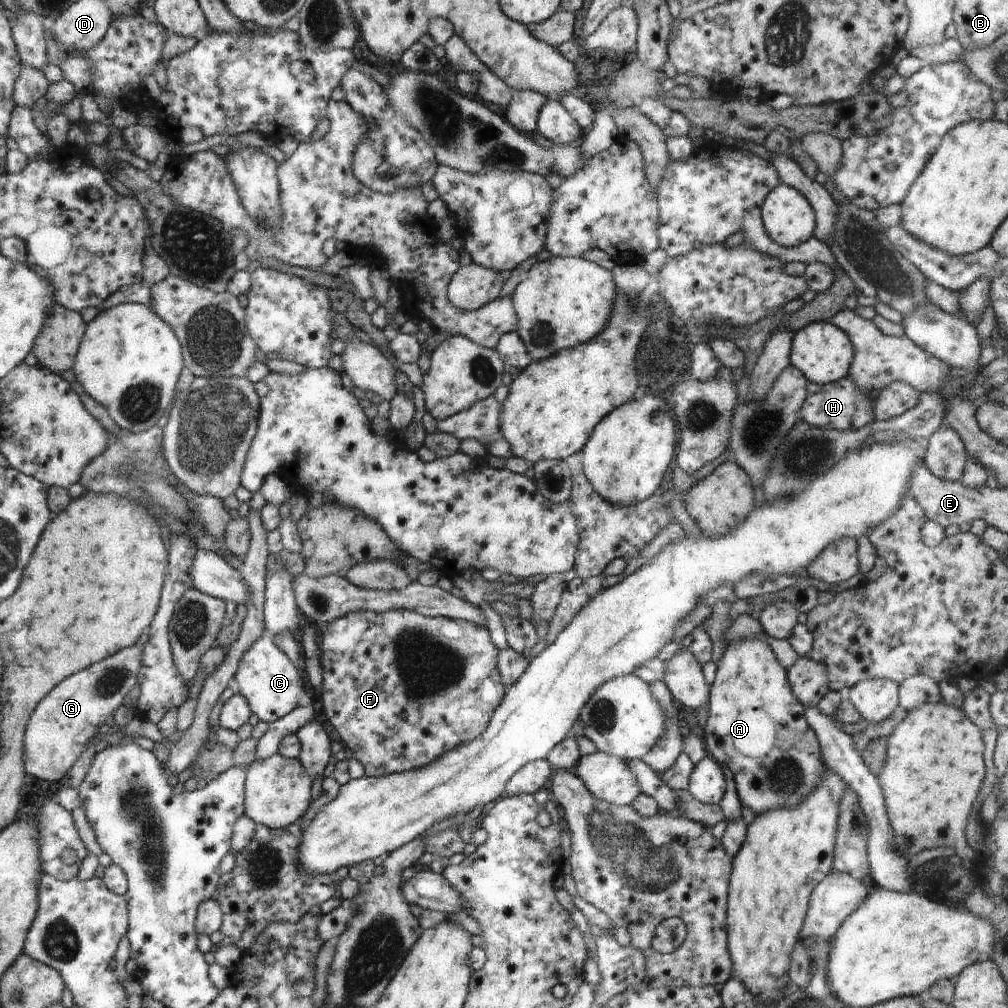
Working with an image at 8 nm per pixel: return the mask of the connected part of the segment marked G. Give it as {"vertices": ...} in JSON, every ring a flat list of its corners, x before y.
{"vertices":[[137,643,132,647,124,648,116,655,92,664,89,668,62,680,62,683,59,683,37,705,37,709,29,721,28,730,25,732,25,772,27,774,38,780,48,781,48,783,59,782,62,776,68,774,72,764,78,760,78,756,82,756,82,752,86,750,90,740,96,736,98,728,104,725,108,718,112,718,112,714,122,706,124,696,136,684,136,676,141,674,142,650,144,650,144,646]]}

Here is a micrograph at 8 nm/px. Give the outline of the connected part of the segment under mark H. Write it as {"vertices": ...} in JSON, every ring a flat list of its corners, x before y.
{"vertices":[[846,376,837,382,821,385,820,391,816,394,808,394,800,408,799,418,808,426,816,426,816,428,824,428,824,430,826,428,860,430,860,428,868,426,868,422,875,420,874,403,858,390,858,386,854,384,854,380,850,376]]}

